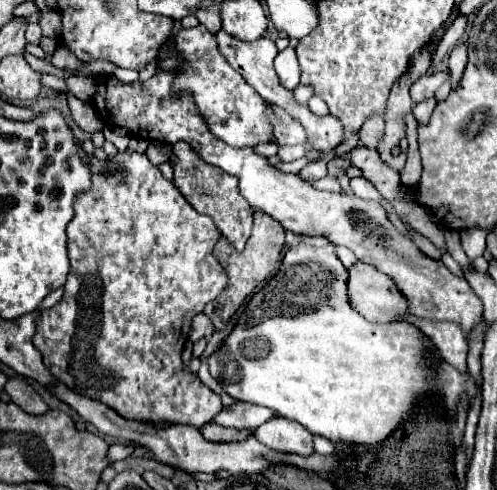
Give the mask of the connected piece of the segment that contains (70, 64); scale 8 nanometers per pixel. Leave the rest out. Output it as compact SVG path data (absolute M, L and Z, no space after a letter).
M59 44L57 50L55 50L55 54L53 54L53 58L51 58L51 64L57 66L57 68L63 68L63 70L79 70L85 62L79 62L79 58L75 58L75 56L67 50L67 46Z

